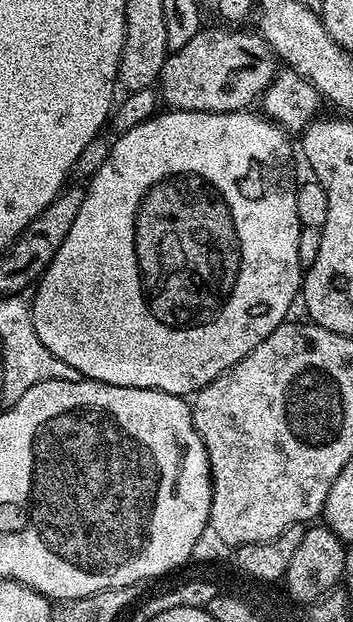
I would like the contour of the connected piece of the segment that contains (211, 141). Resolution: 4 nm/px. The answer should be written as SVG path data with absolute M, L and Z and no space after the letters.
M164 110L152 116L146 122L134 126L128 132L119 133L112 141L109 157L92 175L91 179L87 181L84 200L80 202L80 208L74 215L74 226L70 226L70 234L66 234L62 246L58 246L58 254L54 254L50 266L44 271L44 275L40 277L34 291L31 293L32 321L34 322L34 330L38 330L38 338L42 342L42 346L46 346L50 350L50 354L54 354L59 360L66 362L66 366L74 366L74 370L78 370L85 380L106 382L110 386L162 390L166 394L174 394L185 398L200 392L207 384L214 382L214 378L218 378L223 372L235 366L242 358L246 358L246 354L250 354L250 350L254 350L254 346L258 346L258 342L262 342L278 325L285 323L289 319L288 311L291 310L292 303L295 300L297 303L298 293L302 288L302 269L298 258L298 234L301 230L300 219L298 218L298 202L296 201L298 180L292 177L292 144L288 140L291 140L289 133L285 132L280 125L273 124L271 120L263 115L257 114L255 116L252 110L242 112L178 112Z

